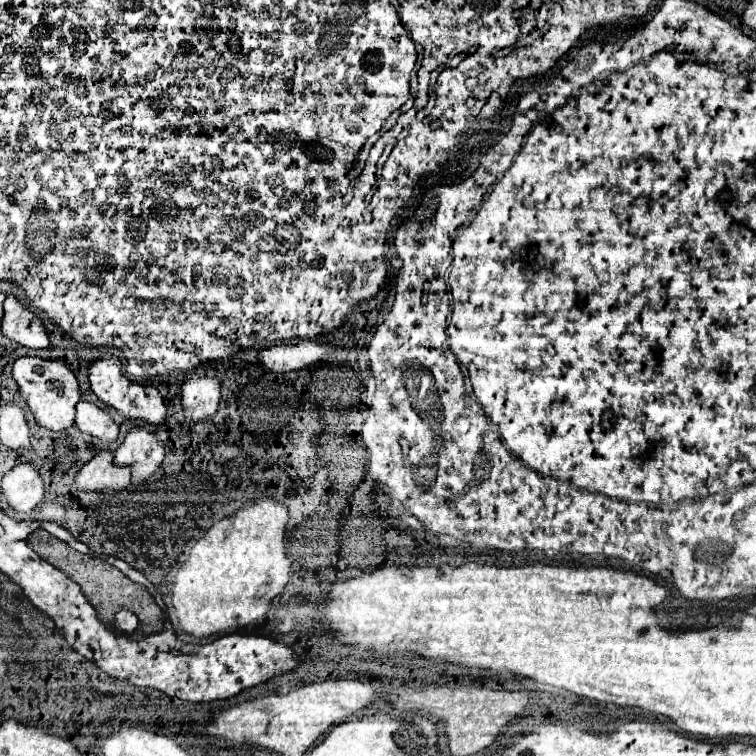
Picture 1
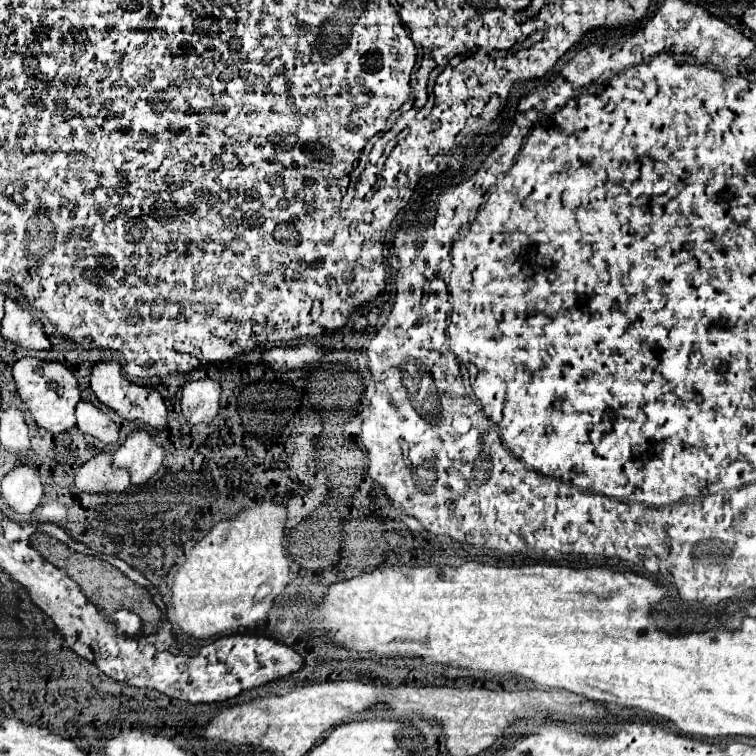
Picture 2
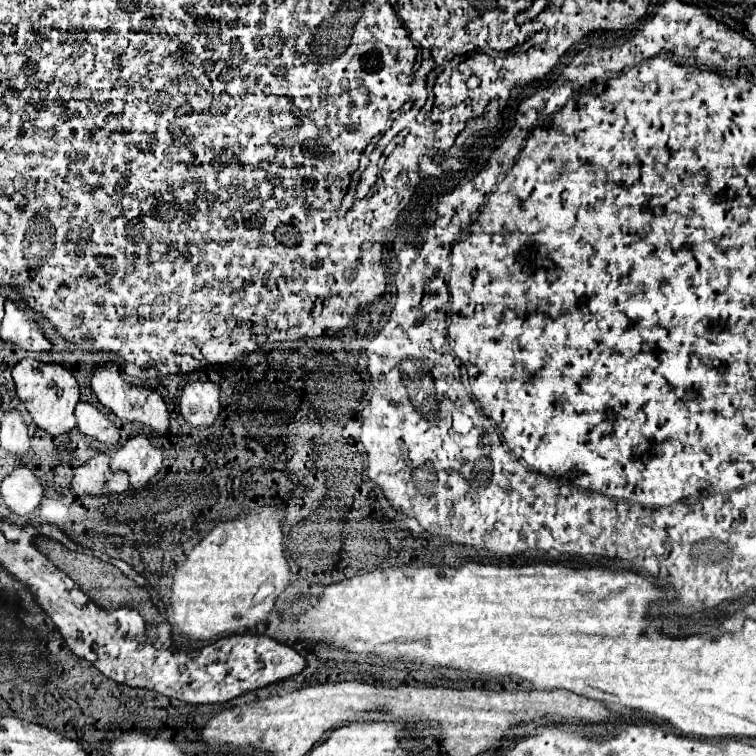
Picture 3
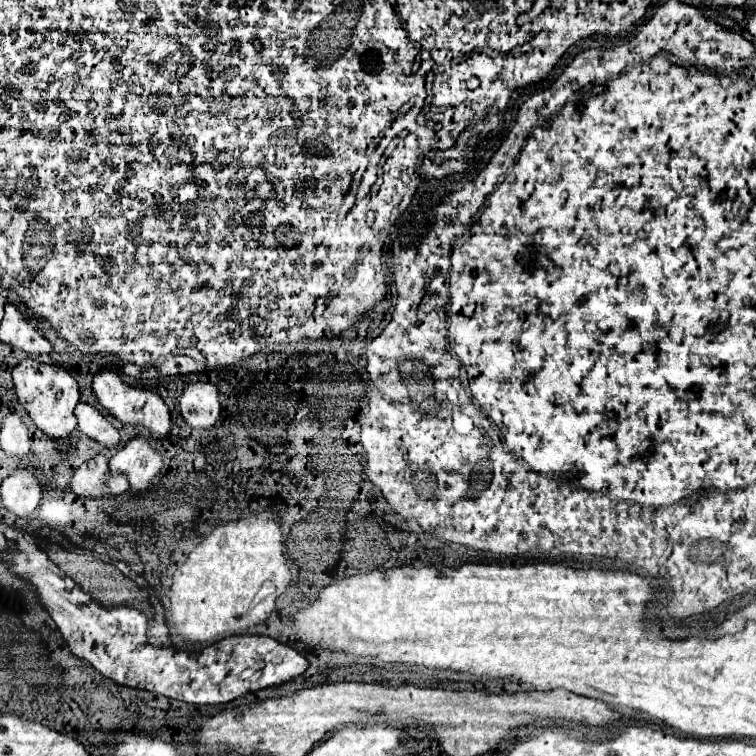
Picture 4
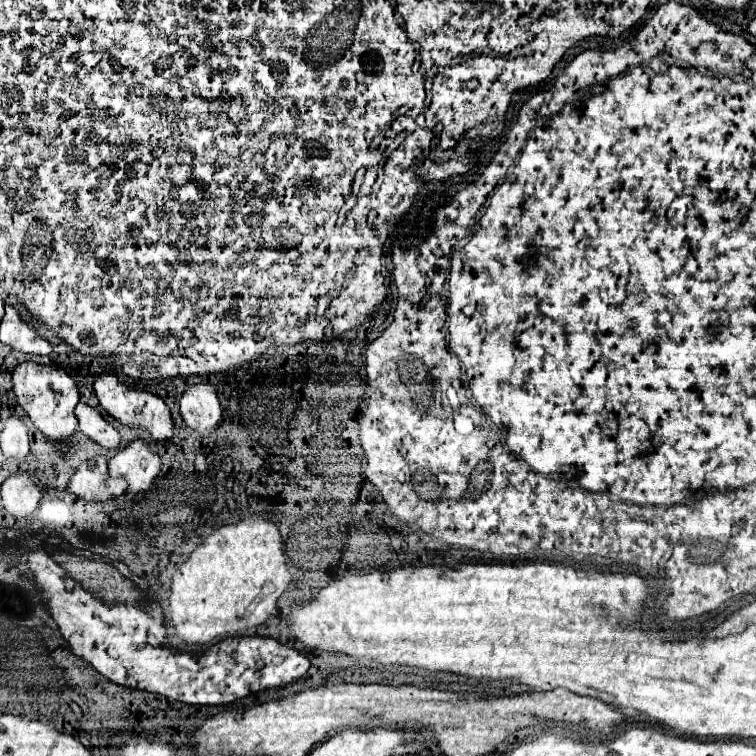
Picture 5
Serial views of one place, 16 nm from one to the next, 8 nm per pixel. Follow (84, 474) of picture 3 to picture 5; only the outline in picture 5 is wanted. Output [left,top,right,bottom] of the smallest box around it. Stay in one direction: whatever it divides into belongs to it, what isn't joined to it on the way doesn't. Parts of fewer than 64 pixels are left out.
[68,456,126,502]

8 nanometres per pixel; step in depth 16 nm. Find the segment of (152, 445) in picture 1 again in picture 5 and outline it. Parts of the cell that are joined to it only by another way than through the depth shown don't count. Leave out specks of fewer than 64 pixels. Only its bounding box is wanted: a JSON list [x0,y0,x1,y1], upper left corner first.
[108,440,160,500]

